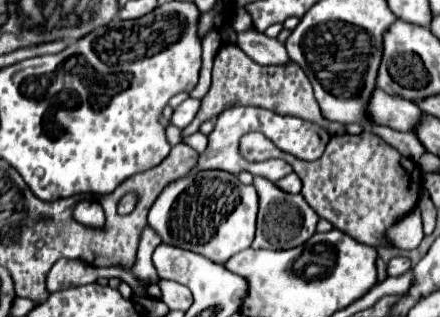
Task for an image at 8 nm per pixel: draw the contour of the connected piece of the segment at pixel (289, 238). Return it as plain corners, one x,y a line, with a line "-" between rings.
255,177
253,181
259,195
259,215
257,215
257,235
253,241
253,249
293,249
303,245
313,233
319,221
317,213
305,203
301,195
291,195
275,187
275,183

